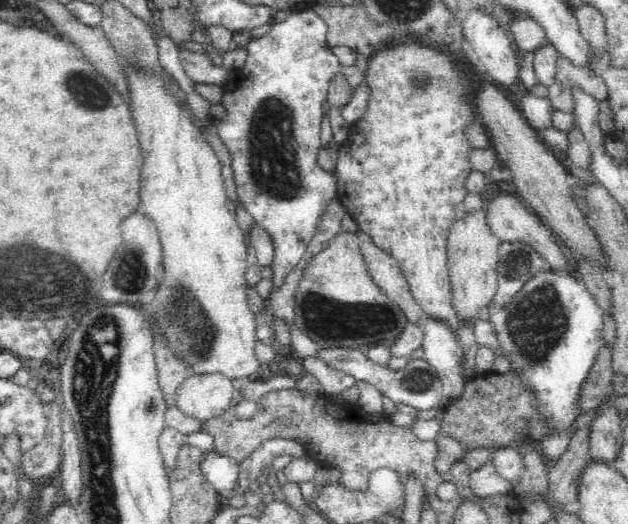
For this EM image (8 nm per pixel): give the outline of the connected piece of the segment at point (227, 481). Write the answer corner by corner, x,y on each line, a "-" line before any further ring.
215,450
205,452
200,463
201,471
218,494
231,498
240,472
239,462
233,458
217,453

